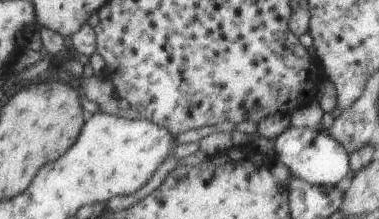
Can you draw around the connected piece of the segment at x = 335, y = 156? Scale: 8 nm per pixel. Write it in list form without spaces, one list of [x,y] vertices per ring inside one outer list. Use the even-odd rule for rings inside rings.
[[[289,127],[276,138],[274,153],[288,167],[291,178],[297,177],[312,185],[341,186],[349,171],[349,153],[324,130]]]

